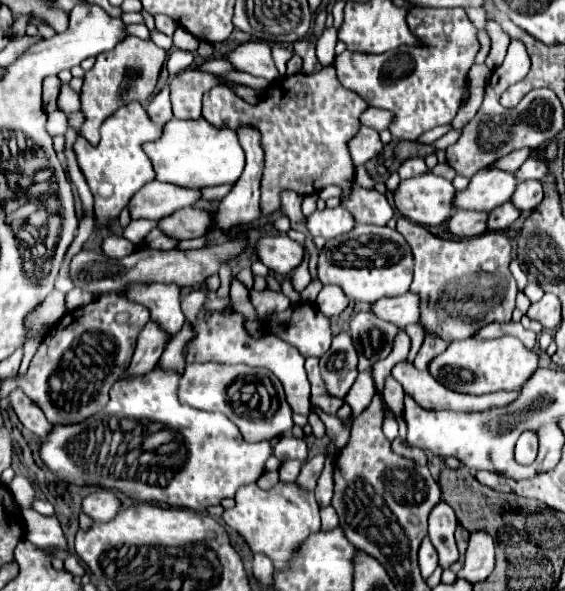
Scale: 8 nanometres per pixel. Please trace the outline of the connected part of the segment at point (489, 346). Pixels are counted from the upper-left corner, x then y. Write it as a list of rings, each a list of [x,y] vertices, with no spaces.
[[[504,336],[500,340],[466,338],[448,344],[446,352],[430,364],[430,374],[446,388],[464,394],[488,394],[498,390],[520,390],[538,368],[538,354],[524,348],[520,340]]]

